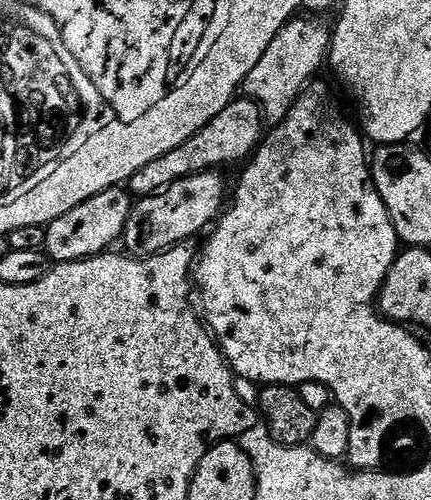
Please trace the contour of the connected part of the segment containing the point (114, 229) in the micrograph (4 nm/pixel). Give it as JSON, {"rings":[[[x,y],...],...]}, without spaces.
{"rings":[[[115,188],[92,196],[92,200],[84,200],[84,204],[72,208],[72,212],[64,212],[64,216],[52,220],[46,227],[45,246],[51,263],[78,262],[82,258],[107,253],[113,247],[110,245],[125,235],[131,209],[131,195],[125,189]]]}

